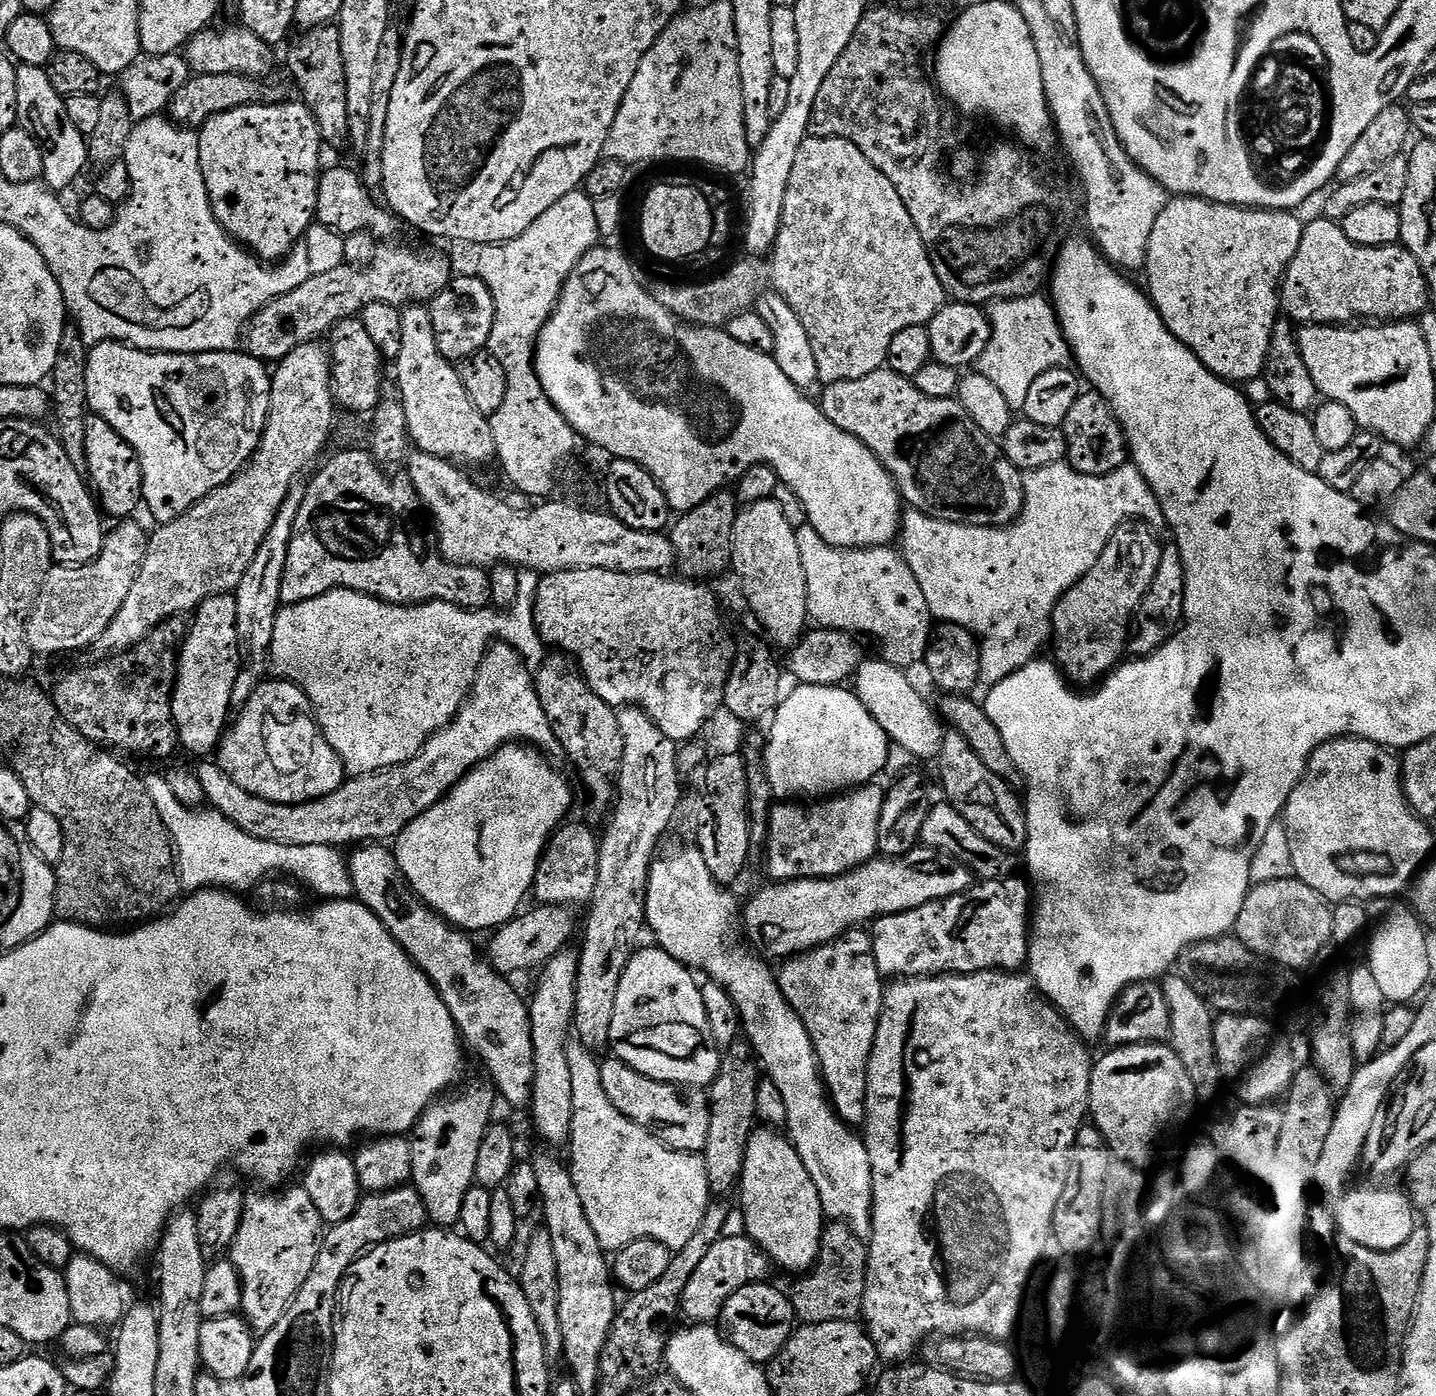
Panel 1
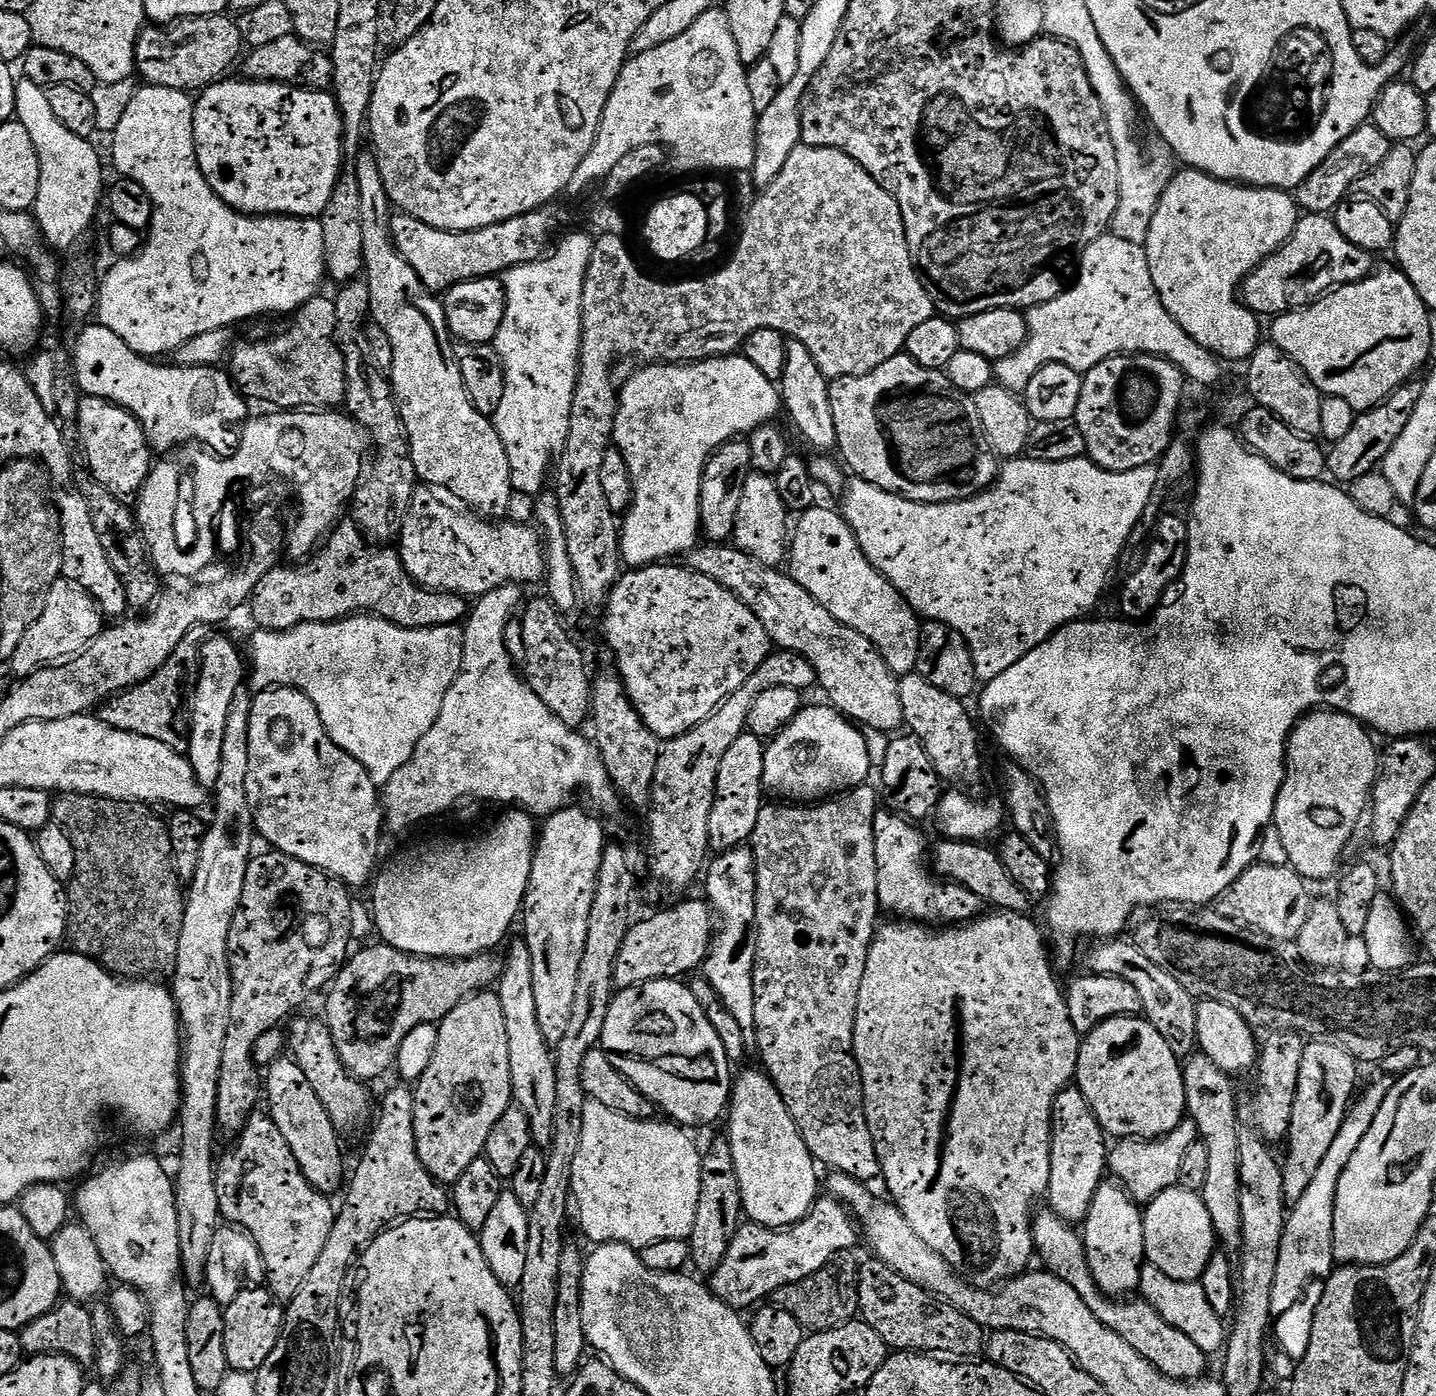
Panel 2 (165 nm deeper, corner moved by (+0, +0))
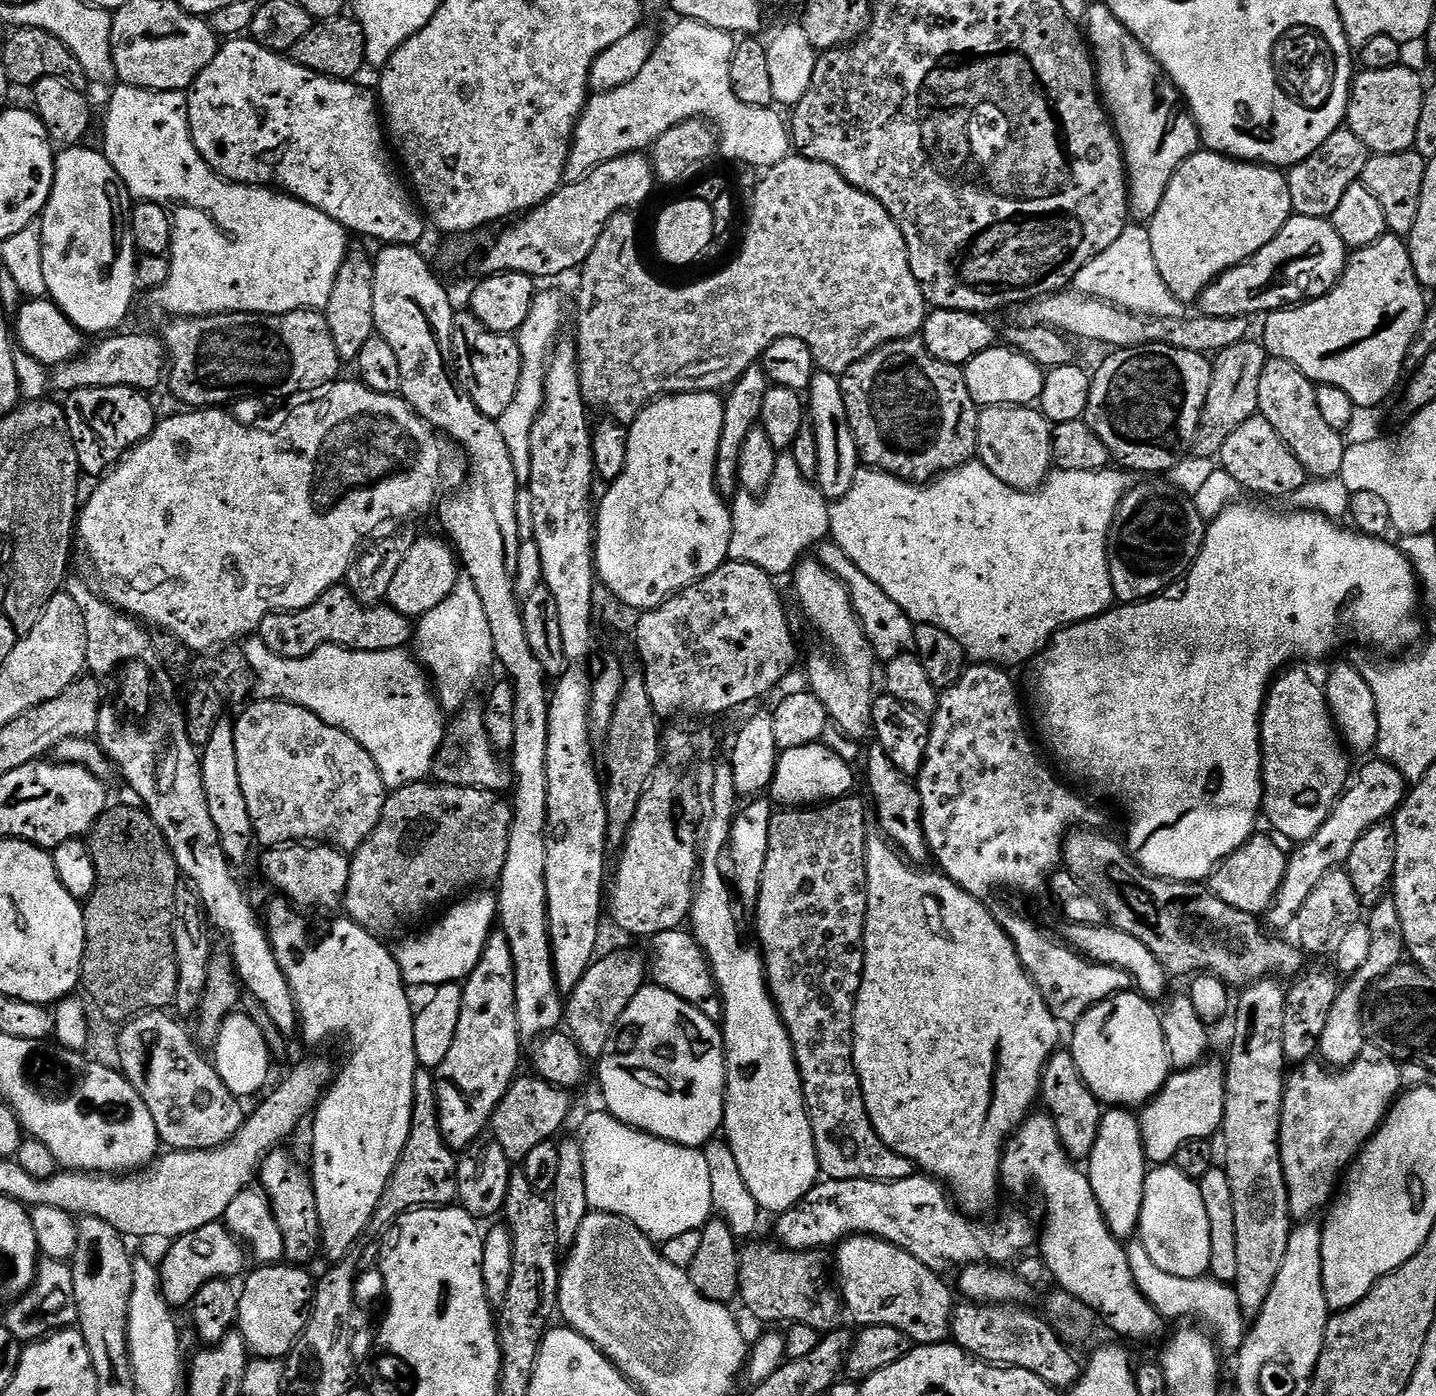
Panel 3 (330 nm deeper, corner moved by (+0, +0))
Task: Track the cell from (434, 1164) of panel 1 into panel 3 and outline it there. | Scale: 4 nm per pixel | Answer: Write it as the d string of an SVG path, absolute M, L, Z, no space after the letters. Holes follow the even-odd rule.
M502 930L488 936L478 966L463 985L462 1014L450 1054L434 1070L442 1138L453 1150L463 1150L489 1131L492 1115L506 1090L517 1079L520 1031L514 1002L514 966L509 940Z

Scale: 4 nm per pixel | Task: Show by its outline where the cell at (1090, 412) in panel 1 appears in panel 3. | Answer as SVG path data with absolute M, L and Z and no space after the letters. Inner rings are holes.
M1144 344L1141 348L1118 348L1107 353L1097 372L1091 373L1090 402L1086 402L1084 421L1102 438L1109 457L1129 473L1168 474L1185 459L1196 437L1202 406L1210 391L1212 360L1203 352L1178 350L1169 344Z

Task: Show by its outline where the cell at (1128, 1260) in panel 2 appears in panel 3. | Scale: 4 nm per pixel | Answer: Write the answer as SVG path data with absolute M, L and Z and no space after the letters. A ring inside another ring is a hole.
M1112 1106L1101 1115L1098 1138L1094 1150L1088 1155L1086 1171L1090 1186L1094 1186L1094 1198L1098 1198L1098 1206L1106 1218L1106 1226L1110 1226L1117 1238L1135 1237L1140 1227L1142 1198L1150 1165L1142 1150L1139 1119L1129 1109Z

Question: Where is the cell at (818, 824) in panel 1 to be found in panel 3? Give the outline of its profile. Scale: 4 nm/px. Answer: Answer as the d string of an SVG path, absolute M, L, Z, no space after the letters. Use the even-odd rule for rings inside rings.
M849 794L841 800L830 800L819 806L805 806L799 810L776 810L772 813L770 822L770 850L766 850L766 866L762 866L762 882L760 893L754 905L756 911L756 936L760 939L759 951L764 958L764 975L768 981L768 991L772 993L772 1001L780 1012L782 1022L788 1031L788 1037L794 1050L796 1065L804 1087L804 1101L808 1107L810 1126L814 1130L814 1146L818 1154L821 1173L829 1180L901 1180L914 1174L911 1160L902 1158L890 1150L878 1138L874 1126L868 1117L866 1102L862 1094L860 1079L852 1061L852 1015L856 1009L856 995L862 982L864 969L864 923L866 922L866 838L870 831L869 825L864 825L864 804Z

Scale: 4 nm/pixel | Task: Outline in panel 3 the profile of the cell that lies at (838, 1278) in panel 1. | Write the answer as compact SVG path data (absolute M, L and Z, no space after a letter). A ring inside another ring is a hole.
M748 1244L739 1249L739 1303L744 1303L750 1315L769 1320L772 1326L791 1322L805 1324L821 1334L833 1331L839 1325L840 1312L842 1316L842 1297L829 1257L827 1260L820 1250L794 1252L772 1244Z

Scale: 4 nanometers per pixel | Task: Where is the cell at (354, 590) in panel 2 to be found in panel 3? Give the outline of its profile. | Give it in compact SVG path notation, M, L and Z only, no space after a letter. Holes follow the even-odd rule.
M347 586L326 590L318 602L297 612L271 612L262 618L258 639L274 654L282 658L297 660L314 654L324 644L349 648L355 652L377 652L378 650L407 649L414 640L414 624L387 603L375 606L359 604Z

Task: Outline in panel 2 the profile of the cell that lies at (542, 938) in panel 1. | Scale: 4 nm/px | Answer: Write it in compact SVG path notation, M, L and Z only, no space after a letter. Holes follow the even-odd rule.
M375 942L369 948L357 947L348 957L344 968L327 989L328 1001L324 1004L323 1019L334 1038L338 1058L346 1070L357 1080L373 1082L388 1067L397 1063L402 1042L410 1030L418 1030L423 1024L439 1025L440 1021L462 1002L477 992L487 992L499 981L504 972L504 961L495 951L479 952L476 956L464 956L460 960L446 960L435 956L412 956L383 942Z

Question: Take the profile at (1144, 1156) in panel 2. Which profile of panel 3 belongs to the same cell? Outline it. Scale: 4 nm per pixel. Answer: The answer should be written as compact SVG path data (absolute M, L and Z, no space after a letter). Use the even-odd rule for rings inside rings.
M1205 1059L1184 1071L1173 1071L1156 1097L1139 1109L1142 1150L1152 1166L1173 1163L1181 1146L1191 1140L1212 1140L1224 1126L1224 1064Z

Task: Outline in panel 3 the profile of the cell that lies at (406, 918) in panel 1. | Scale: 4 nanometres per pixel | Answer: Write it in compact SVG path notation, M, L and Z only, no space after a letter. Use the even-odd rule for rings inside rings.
M260 698L257 701L257 704L249 703L243 709L245 712L240 717L235 717L234 720L236 726L234 750L238 754L238 778L242 782L242 798L246 798L246 810L250 810L250 822L255 839L259 843L261 840L264 846L283 846L293 842L323 842L331 844L333 848L338 848L345 854L351 854L361 848L366 842L366 838L370 838L374 826L378 826L378 822L382 819L382 810L386 799L382 774L378 774L378 766L374 766L374 758L370 754L366 754L366 750L362 750L362 746L358 746L358 742L354 742L354 738L350 738L350 734L346 734L341 728L335 728L322 722L322 718L318 718L302 706L291 704L285 700Z

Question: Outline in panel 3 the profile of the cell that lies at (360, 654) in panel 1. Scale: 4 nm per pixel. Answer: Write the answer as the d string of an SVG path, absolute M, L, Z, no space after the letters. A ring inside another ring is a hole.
M258 638L243 641L242 650L246 654L246 662L250 662L250 670L254 677L254 688L263 699L285 700L291 704L310 710L322 722L335 728L341 728L366 754L374 758L374 766L378 766L378 774L382 774L385 789L395 790L411 784L427 781L436 764L436 755L446 740L446 713L440 701L430 691L430 677L424 671L419 659L411 651L378 650L377 652L355 652L349 648L339 648L333 644L324 644L314 654L306 658L291 660L282 658L270 650Z

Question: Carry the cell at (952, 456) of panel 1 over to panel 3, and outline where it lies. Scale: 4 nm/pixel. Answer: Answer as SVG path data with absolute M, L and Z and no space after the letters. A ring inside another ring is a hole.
M919 335L907 336L889 344L883 344L881 348L874 350L866 358L854 362L854 366L847 368L840 376L840 385L842 386L842 398L846 402L846 418L850 418L850 430L854 430L861 465L878 468L881 472L889 472L890 475L897 476L900 480L915 481L921 485L935 480L938 476L943 476L945 472L952 472L954 469L962 467L976 456L976 431L978 430L980 408L974 402L974 398L970 398L970 390L966 390L963 367L934 358L930 354L930 350L926 350L924 341Z

